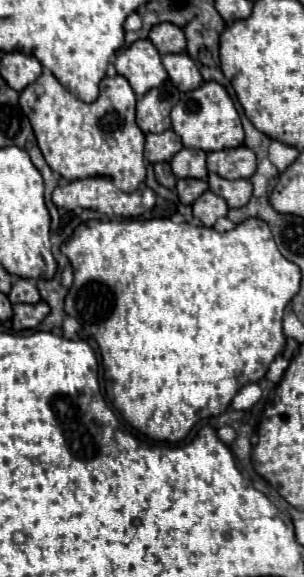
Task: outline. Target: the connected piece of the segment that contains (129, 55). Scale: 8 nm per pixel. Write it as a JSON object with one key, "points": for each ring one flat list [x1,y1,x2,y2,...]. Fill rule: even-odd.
{"points":[[138,39,126,51,120,51,114,65,118,75,128,79,138,99,146,91,158,87,164,79,168,79,160,53,150,39]]}

